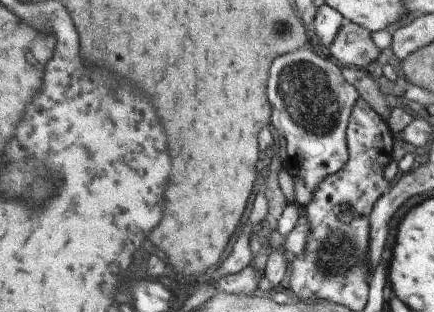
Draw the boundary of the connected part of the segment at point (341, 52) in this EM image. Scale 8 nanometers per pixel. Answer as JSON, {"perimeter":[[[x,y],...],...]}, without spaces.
{"perimeter":[[[353,23],[337,32],[328,50],[329,57],[341,67],[375,71],[373,60],[382,60],[381,50],[373,42],[371,31]]]}

